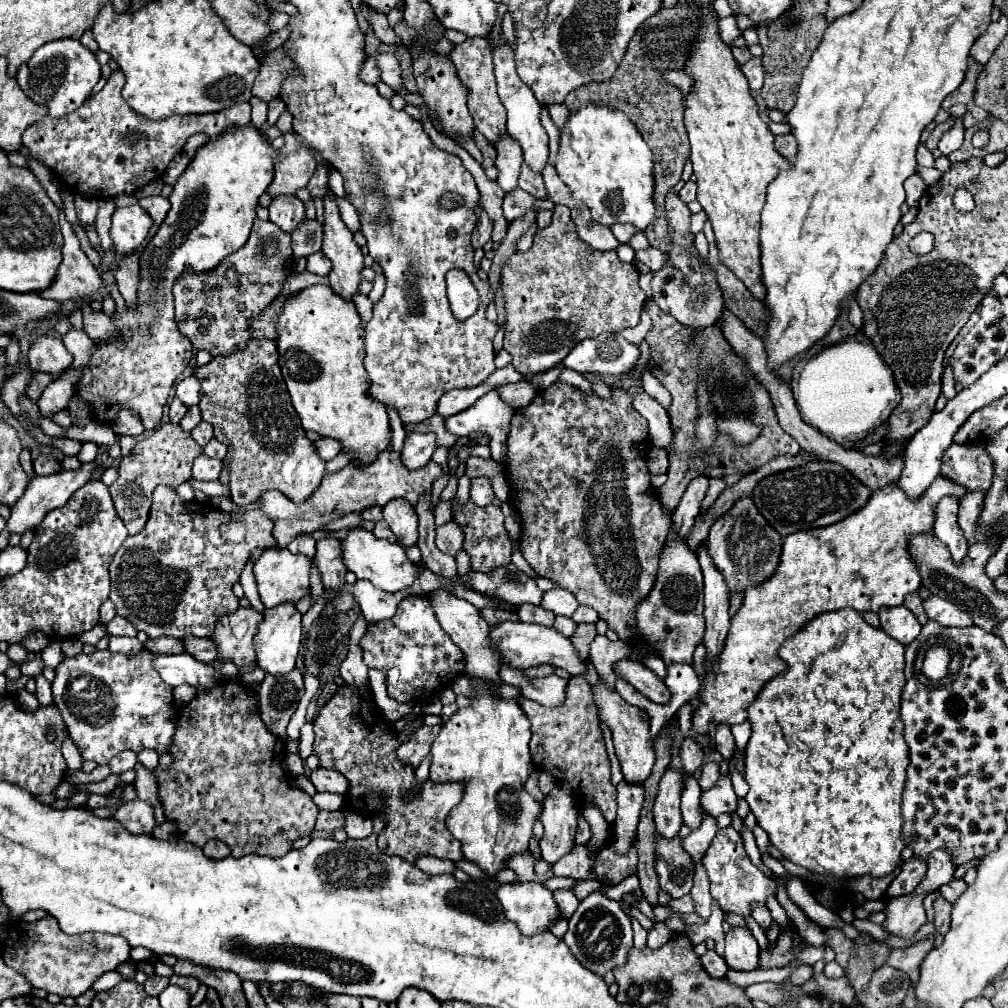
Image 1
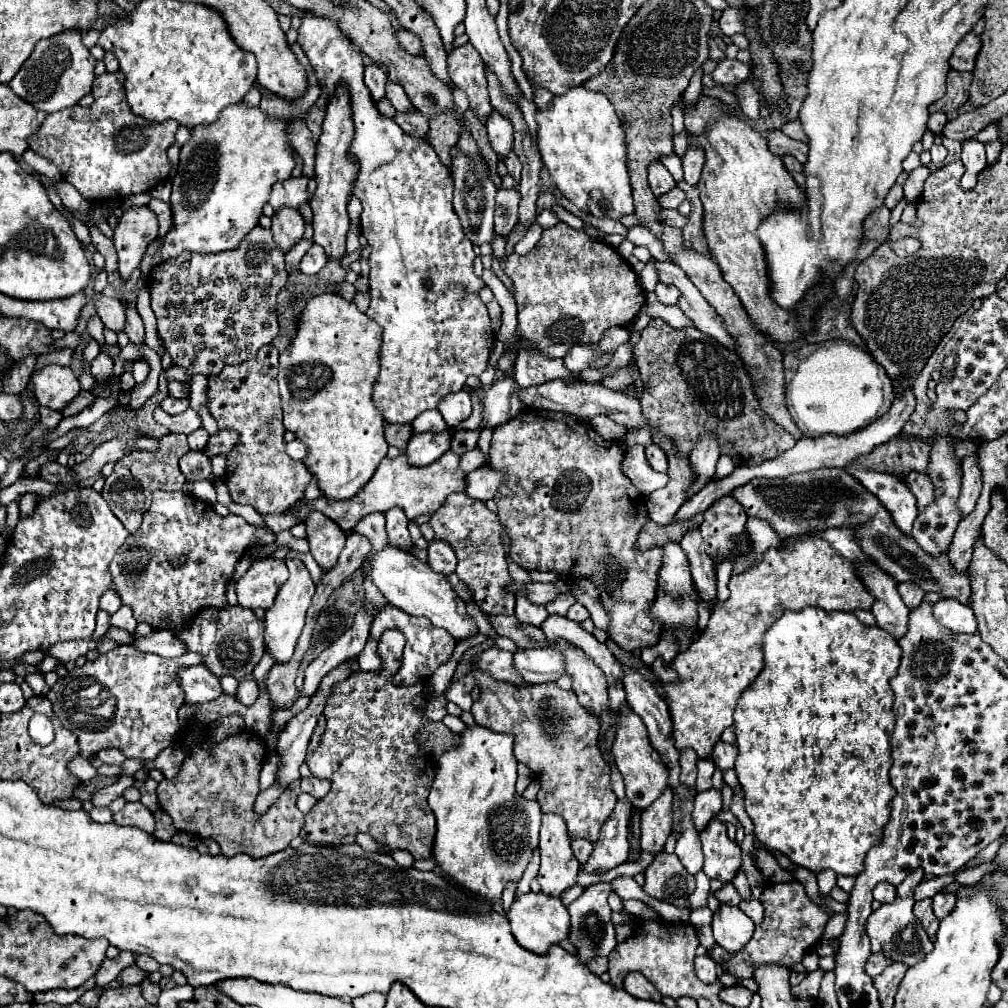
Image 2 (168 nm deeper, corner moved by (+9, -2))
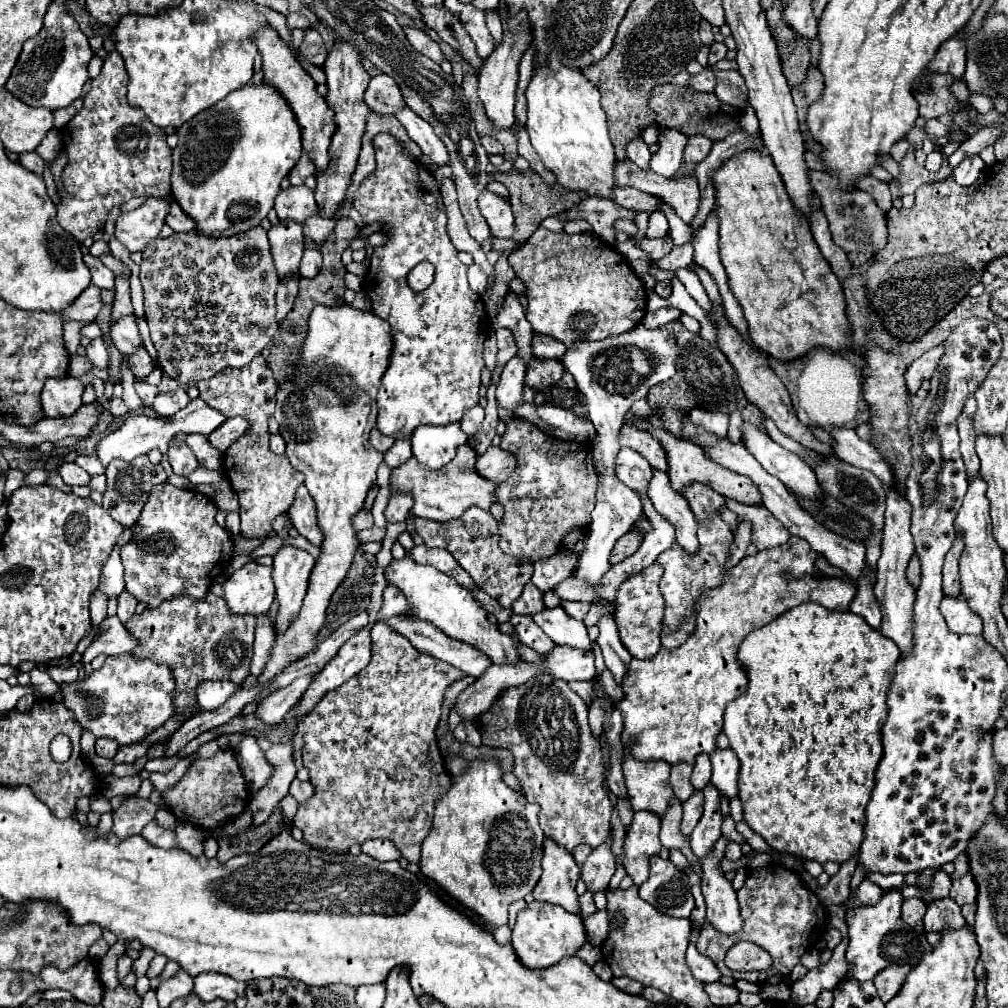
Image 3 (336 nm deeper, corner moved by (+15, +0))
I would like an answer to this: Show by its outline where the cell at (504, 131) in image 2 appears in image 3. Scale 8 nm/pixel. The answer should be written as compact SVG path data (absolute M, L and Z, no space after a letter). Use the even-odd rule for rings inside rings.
M519 12L515 16L509 16L501 44L491 52L491 56L485 60L483 68L479 70L479 98L485 106L489 122L499 130L509 130L515 124L513 106L515 106L515 90L519 80L517 66L523 52L529 48L529 42L531 42L531 24L529 24L527 13Z

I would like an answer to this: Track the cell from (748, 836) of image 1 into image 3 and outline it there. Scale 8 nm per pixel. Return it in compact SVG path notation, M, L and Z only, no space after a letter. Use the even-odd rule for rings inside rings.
M889 890L875 906L861 906L855 910L847 910L845 922L849 928L849 948L845 958L851 964L847 978L857 978L861 982L873 980L877 972L891 964L909 964L915 966L921 956L933 950L929 942L925 942L923 934L917 934L909 924L901 920L901 904L903 896L899 890Z

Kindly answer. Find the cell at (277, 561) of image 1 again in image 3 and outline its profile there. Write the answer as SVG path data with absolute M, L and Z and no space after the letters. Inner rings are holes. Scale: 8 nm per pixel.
M249 562L235 570L231 578L223 584L225 602L235 614L263 614L269 612L275 588L273 588L273 566L263 566L259 562Z

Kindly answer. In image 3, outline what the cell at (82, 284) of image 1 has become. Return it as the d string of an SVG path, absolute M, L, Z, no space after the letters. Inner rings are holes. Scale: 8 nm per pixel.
M123 316L123 318L115 320L109 328L109 336L113 340L113 346L121 354L133 354L139 346L143 346L143 340L139 336L133 316Z

